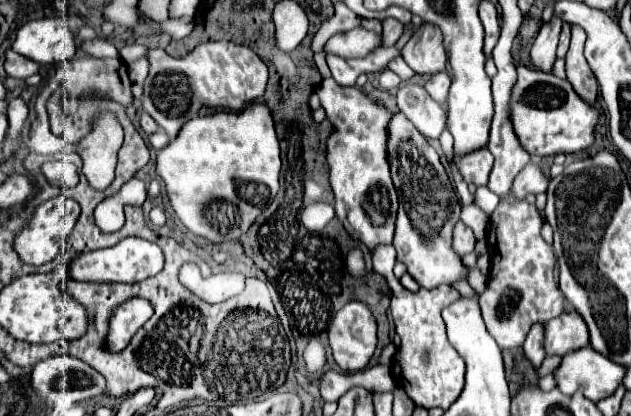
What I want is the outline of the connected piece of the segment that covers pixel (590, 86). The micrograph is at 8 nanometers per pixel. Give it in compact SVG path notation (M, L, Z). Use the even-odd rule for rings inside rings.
M572 26L572 44L566 54L566 74L576 94L580 94L580 98L588 104L594 104L598 96L598 82L584 58L584 42L586 32L580 26Z

